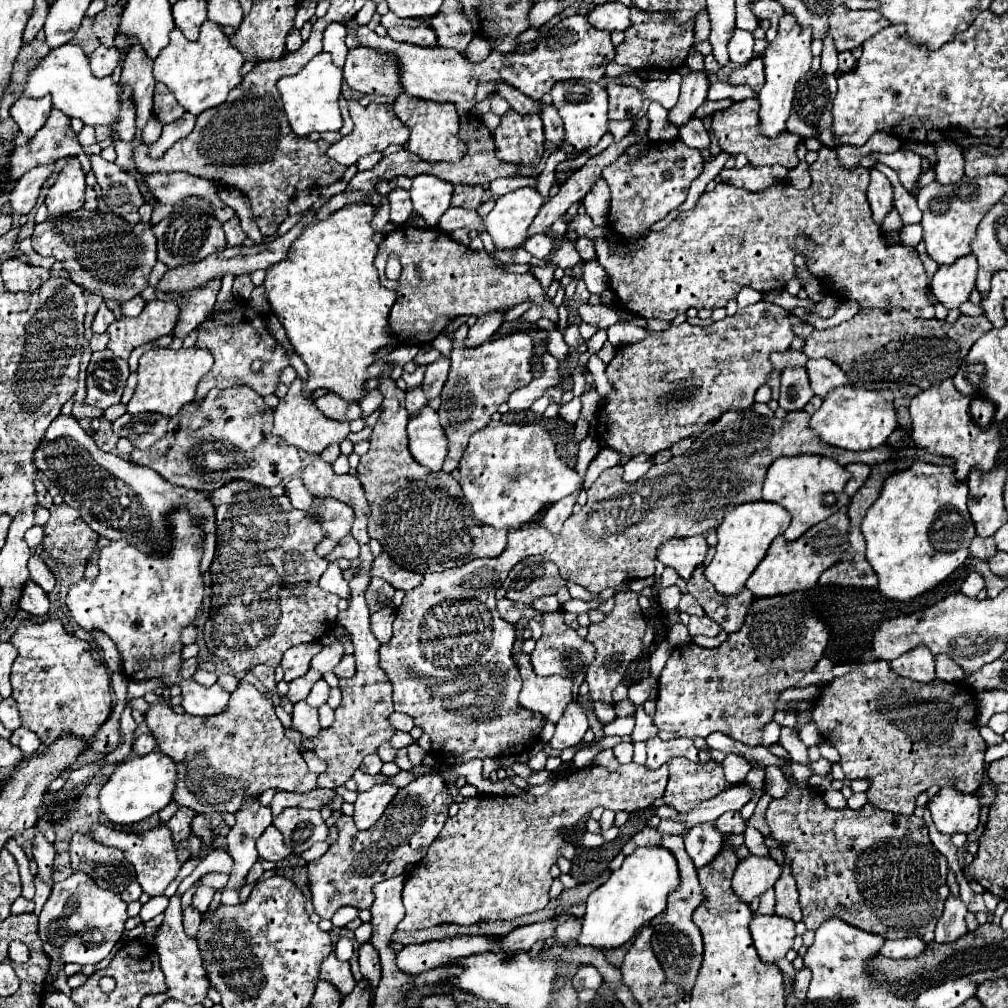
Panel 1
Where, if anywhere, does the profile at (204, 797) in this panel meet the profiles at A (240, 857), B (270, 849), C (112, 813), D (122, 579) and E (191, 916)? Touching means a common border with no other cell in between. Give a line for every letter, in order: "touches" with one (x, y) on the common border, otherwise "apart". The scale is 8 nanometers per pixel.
A: touches (244, 801)
B: apart
C: touches (174, 768)
D: touches (218, 713)
E: apart

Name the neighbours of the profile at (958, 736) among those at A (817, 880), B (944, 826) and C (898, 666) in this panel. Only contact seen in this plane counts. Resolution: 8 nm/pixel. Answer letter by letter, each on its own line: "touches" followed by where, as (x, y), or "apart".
A: touches (888, 811)
B: touches (957, 789)
C: touches (908, 678)

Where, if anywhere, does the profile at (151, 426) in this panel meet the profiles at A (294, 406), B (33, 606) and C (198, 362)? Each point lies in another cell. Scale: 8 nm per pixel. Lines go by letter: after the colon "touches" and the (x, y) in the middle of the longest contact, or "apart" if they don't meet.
A: apart
B: apart
C: touches (148, 411)

